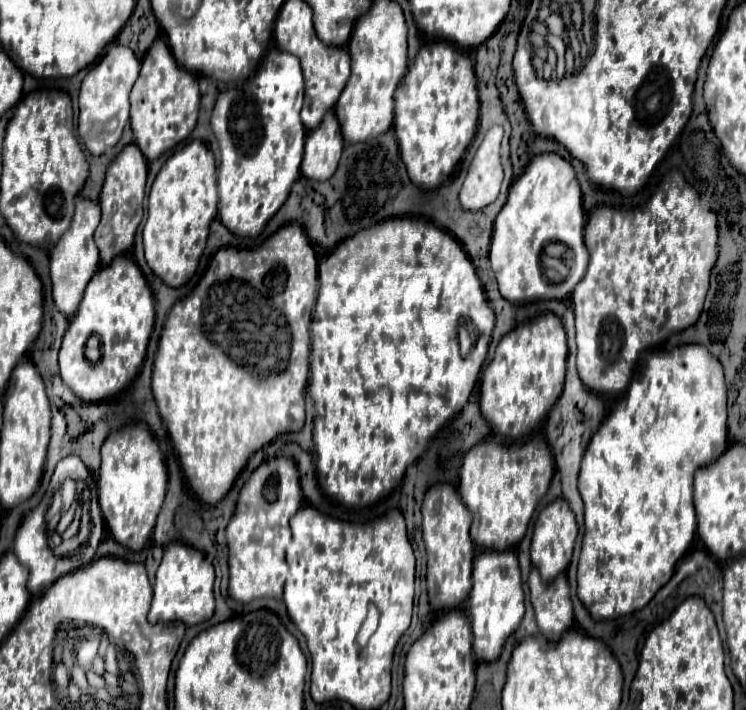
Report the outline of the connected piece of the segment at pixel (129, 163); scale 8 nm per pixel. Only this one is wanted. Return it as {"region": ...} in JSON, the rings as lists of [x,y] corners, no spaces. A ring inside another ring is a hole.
{"region":[[[129,144],[121,150],[115,162],[109,166],[105,184],[99,196],[101,222],[95,230],[95,244],[99,248],[101,264],[107,266],[115,256],[121,256],[133,248],[137,226],[143,218],[143,198],[145,198],[145,180],[147,180],[147,160],[135,144]]]}

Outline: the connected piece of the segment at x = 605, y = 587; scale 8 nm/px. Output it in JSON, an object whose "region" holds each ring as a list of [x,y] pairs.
{"region":[[[695,344],[679,346],[673,350],[647,350],[645,354],[641,354],[641,362],[637,362],[637,370],[633,372],[631,386],[627,388],[619,404],[611,410],[611,414],[607,414],[601,428],[593,434],[581,462],[579,494],[583,500],[585,532],[583,532],[583,546],[581,546],[579,572],[577,572],[577,596],[595,620],[613,620],[613,618],[645,608],[655,596],[655,592],[669,582],[677,562],[691,548],[695,538],[697,520],[695,520],[695,508],[693,508],[693,474],[697,468],[703,468],[715,462],[725,450],[727,450],[727,386],[723,378],[723,366],[719,364],[719,360],[713,358],[707,348],[695,346]]]}

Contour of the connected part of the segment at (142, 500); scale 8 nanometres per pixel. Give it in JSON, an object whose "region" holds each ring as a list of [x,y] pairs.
{"region":[[[147,424],[127,426],[125,430],[111,434],[105,440],[101,448],[101,470],[97,486],[99,506],[113,540],[133,552],[143,550],[151,540],[167,486],[163,456],[159,454],[159,446]]]}

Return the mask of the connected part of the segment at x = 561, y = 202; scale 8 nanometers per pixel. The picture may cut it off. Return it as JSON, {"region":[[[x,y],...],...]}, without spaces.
{"region":[[[557,154],[535,156],[523,174],[509,190],[507,202],[495,220],[489,260],[495,272],[501,296],[513,304],[525,304],[535,300],[565,300],[575,290],[577,282],[585,276],[589,252],[583,242],[585,210],[581,202],[581,188],[575,178],[573,166]]]}

